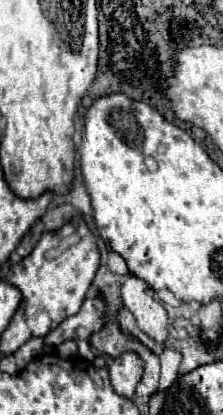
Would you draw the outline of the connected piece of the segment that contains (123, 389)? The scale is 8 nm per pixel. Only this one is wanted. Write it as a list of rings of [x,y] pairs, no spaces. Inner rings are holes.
[[[124,352],[112,362],[108,370],[110,370],[110,380],[112,380],[114,390],[122,394],[124,398],[132,398],[134,388],[140,382],[142,372],[144,372],[142,358],[136,352]]]

